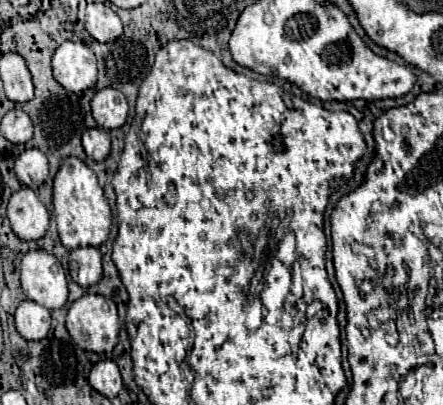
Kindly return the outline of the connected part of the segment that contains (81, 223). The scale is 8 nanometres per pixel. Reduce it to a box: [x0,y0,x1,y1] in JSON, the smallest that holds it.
[52,156,112,250]

